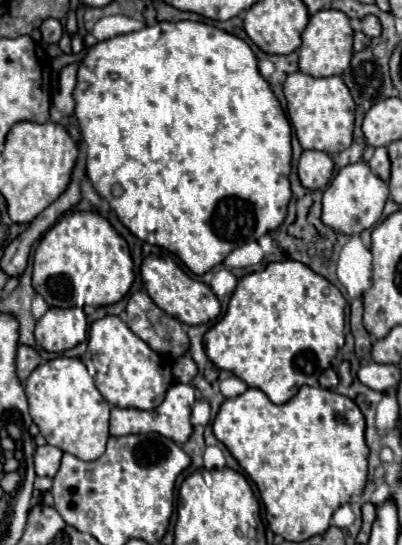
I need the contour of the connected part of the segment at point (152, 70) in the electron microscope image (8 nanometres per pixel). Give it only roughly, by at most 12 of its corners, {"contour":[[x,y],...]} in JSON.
{"contour":[[246,41],[92,45],[86,175],[194,275],[288,211],[292,126]]}

